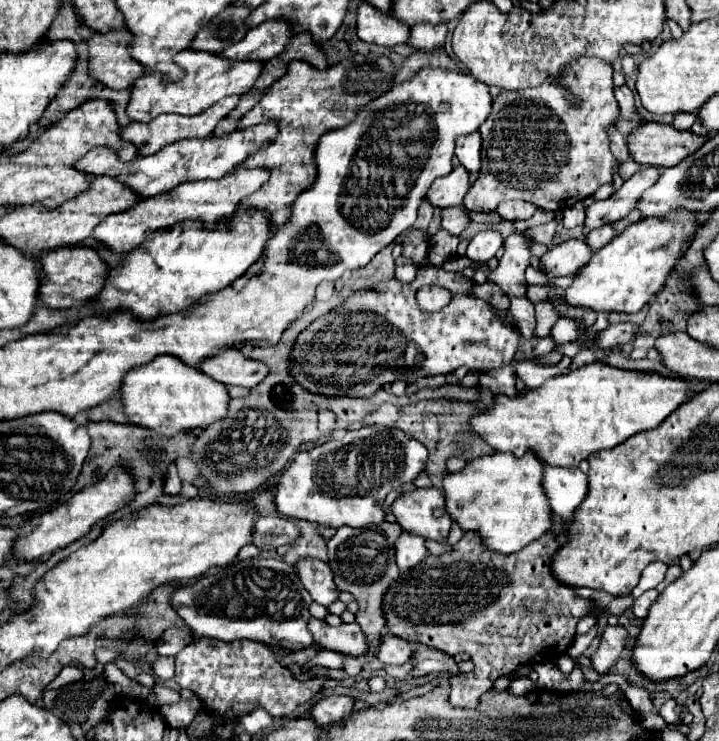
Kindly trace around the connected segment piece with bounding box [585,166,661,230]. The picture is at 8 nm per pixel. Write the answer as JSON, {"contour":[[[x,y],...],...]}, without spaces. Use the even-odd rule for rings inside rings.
{"contour":[[[647,166],[633,174],[621,190],[617,190],[611,198],[607,200],[595,200],[585,208],[585,226],[589,230],[595,230],[603,224],[613,224],[621,218],[625,218],[635,206],[639,196],[651,188],[657,182],[657,176],[661,174],[661,168]]]}

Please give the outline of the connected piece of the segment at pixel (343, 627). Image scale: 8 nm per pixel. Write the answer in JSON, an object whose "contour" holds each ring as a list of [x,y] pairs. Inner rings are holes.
{"contour":[[[311,618],[309,632],[313,632],[313,644],[319,650],[333,650],[345,656],[361,656],[367,650],[365,634],[361,632],[359,624],[339,624],[337,628],[325,624],[323,620]]]}

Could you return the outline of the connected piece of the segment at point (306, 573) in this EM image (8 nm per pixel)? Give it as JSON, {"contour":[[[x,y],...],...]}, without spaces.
{"contour":[[[301,558],[295,564],[295,572],[315,602],[319,602],[321,606],[329,606],[337,600],[337,586],[333,584],[331,568],[325,562],[317,558]]]}

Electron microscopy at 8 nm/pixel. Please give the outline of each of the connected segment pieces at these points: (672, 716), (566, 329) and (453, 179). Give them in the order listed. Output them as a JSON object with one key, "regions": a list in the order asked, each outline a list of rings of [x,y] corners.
{"regions":[[[[670,699],[657,711],[669,725],[679,725],[681,723],[680,715],[674,712],[676,705],[677,702]]],[[[559,318],[553,326],[550,336],[555,343],[566,344],[575,341],[579,338],[581,329],[578,327],[578,322],[574,319]]],[[[455,166],[453,172],[445,178],[437,178],[429,192],[427,192],[427,200],[435,204],[435,208],[447,208],[447,206],[459,206],[463,204],[463,196],[469,190],[469,174],[465,172],[465,168]]]]}

